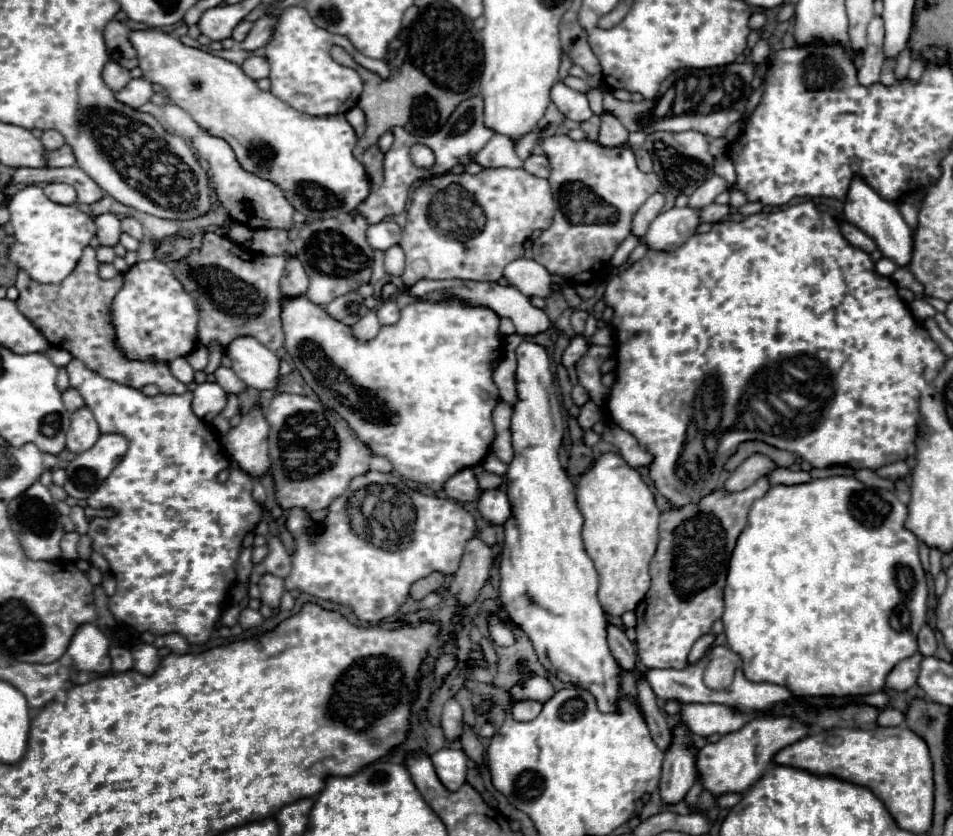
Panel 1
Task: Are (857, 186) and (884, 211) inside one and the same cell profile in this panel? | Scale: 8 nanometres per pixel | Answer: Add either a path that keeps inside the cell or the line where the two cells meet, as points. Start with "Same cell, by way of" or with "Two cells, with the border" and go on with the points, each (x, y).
Same cell, by way of (873, 201)

